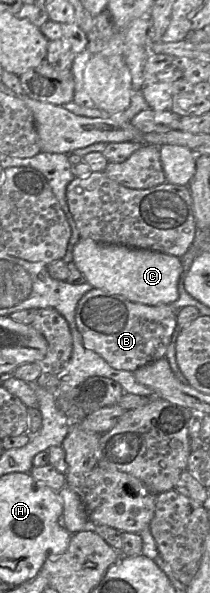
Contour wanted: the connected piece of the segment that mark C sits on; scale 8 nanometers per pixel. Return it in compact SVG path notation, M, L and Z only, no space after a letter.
M80 238L73 249L73 263L93 288L121 295L134 303L171 305L179 297L178 285L183 265L181 258L176 256Z

